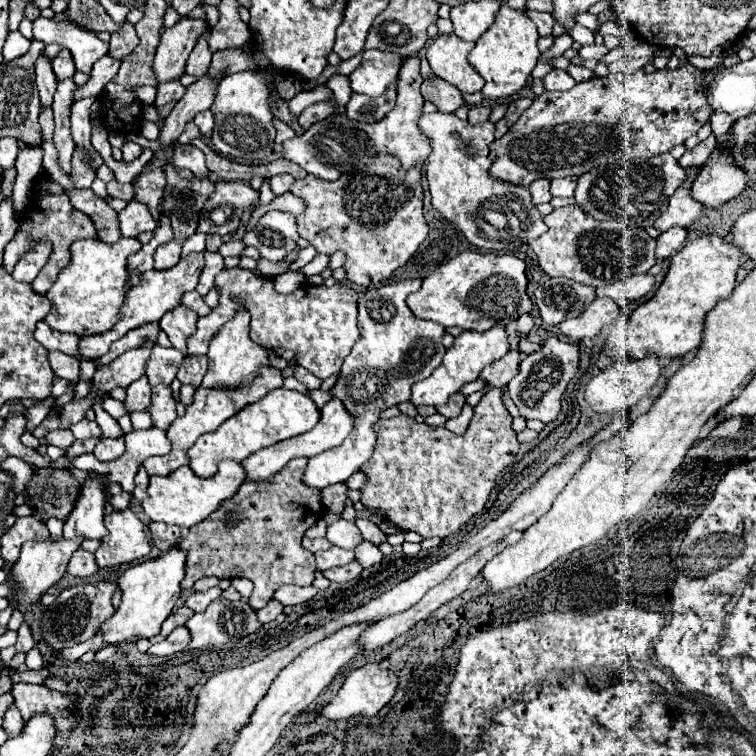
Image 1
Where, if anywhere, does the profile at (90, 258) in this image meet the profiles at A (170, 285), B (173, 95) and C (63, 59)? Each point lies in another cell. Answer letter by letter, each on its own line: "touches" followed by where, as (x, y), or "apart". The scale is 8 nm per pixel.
A: touches (114, 324)
B: apart
C: apart

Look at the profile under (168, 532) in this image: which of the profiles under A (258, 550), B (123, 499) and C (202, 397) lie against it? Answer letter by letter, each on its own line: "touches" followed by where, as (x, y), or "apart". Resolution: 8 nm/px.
A: touches (180, 537)
B: apart
C: apart

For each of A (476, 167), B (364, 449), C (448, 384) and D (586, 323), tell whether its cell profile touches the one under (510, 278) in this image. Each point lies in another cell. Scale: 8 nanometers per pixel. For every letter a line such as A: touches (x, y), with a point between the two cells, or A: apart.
A: touches (494, 252)
B: touches (415, 315)
C: touches (487, 329)
D: apart

